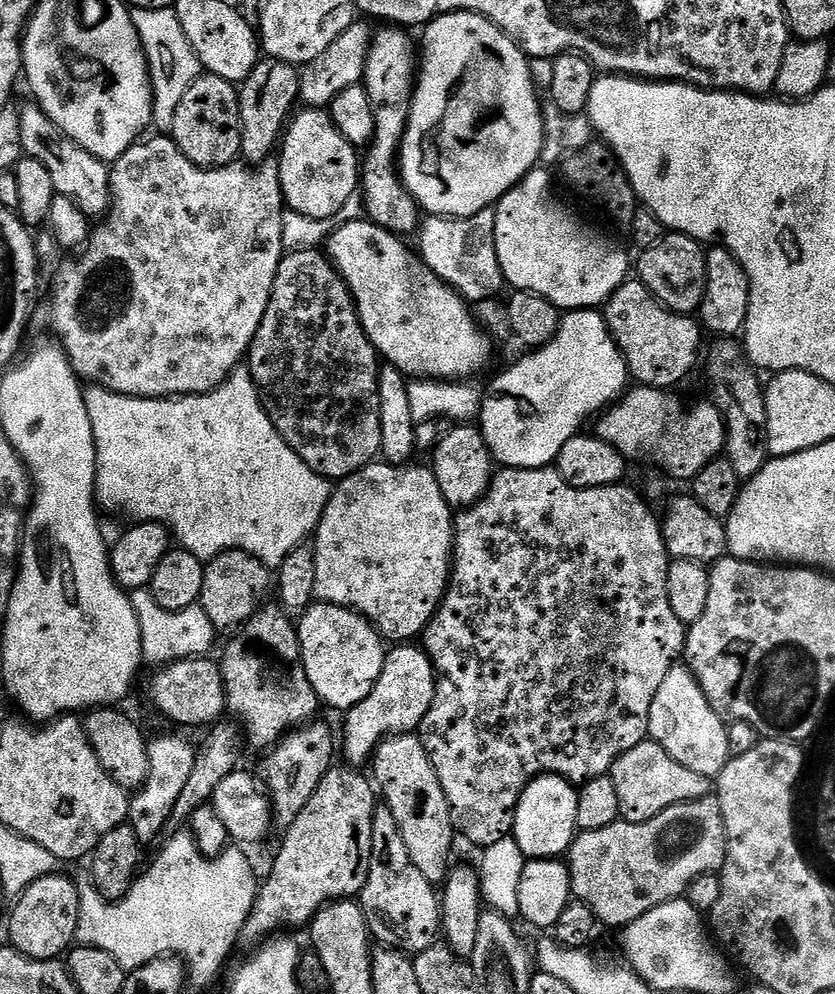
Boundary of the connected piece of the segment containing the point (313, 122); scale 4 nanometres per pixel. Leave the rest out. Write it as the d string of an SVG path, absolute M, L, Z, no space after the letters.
M310 107L300 111L291 117L278 148L280 189L284 195L285 205L291 211L302 214L308 220L331 221L351 202L355 192L357 195L362 184L362 160L357 149L352 147L352 143L342 138L338 126L334 126L332 117L327 111Z

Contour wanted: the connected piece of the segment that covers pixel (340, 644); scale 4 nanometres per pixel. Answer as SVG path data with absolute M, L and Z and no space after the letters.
M316 602L299 617L298 631L306 678L310 678L310 686L314 686L317 701L324 703L325 700L332 708L347 710L358 706L358 702L362 702L362 698L366 698L366 694L376 688L378 678L382 674L386 644L376 627L365 616L358 615L351 608Z

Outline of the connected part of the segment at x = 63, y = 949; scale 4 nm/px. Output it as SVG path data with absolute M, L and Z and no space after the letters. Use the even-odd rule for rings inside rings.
M70 875L43 876L15 897L12 917L8 920L11 947L35 960L61 959L73 947L78 930L78 890Z

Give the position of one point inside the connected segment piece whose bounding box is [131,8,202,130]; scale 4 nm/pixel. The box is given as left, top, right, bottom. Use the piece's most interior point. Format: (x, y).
(173, 66)

